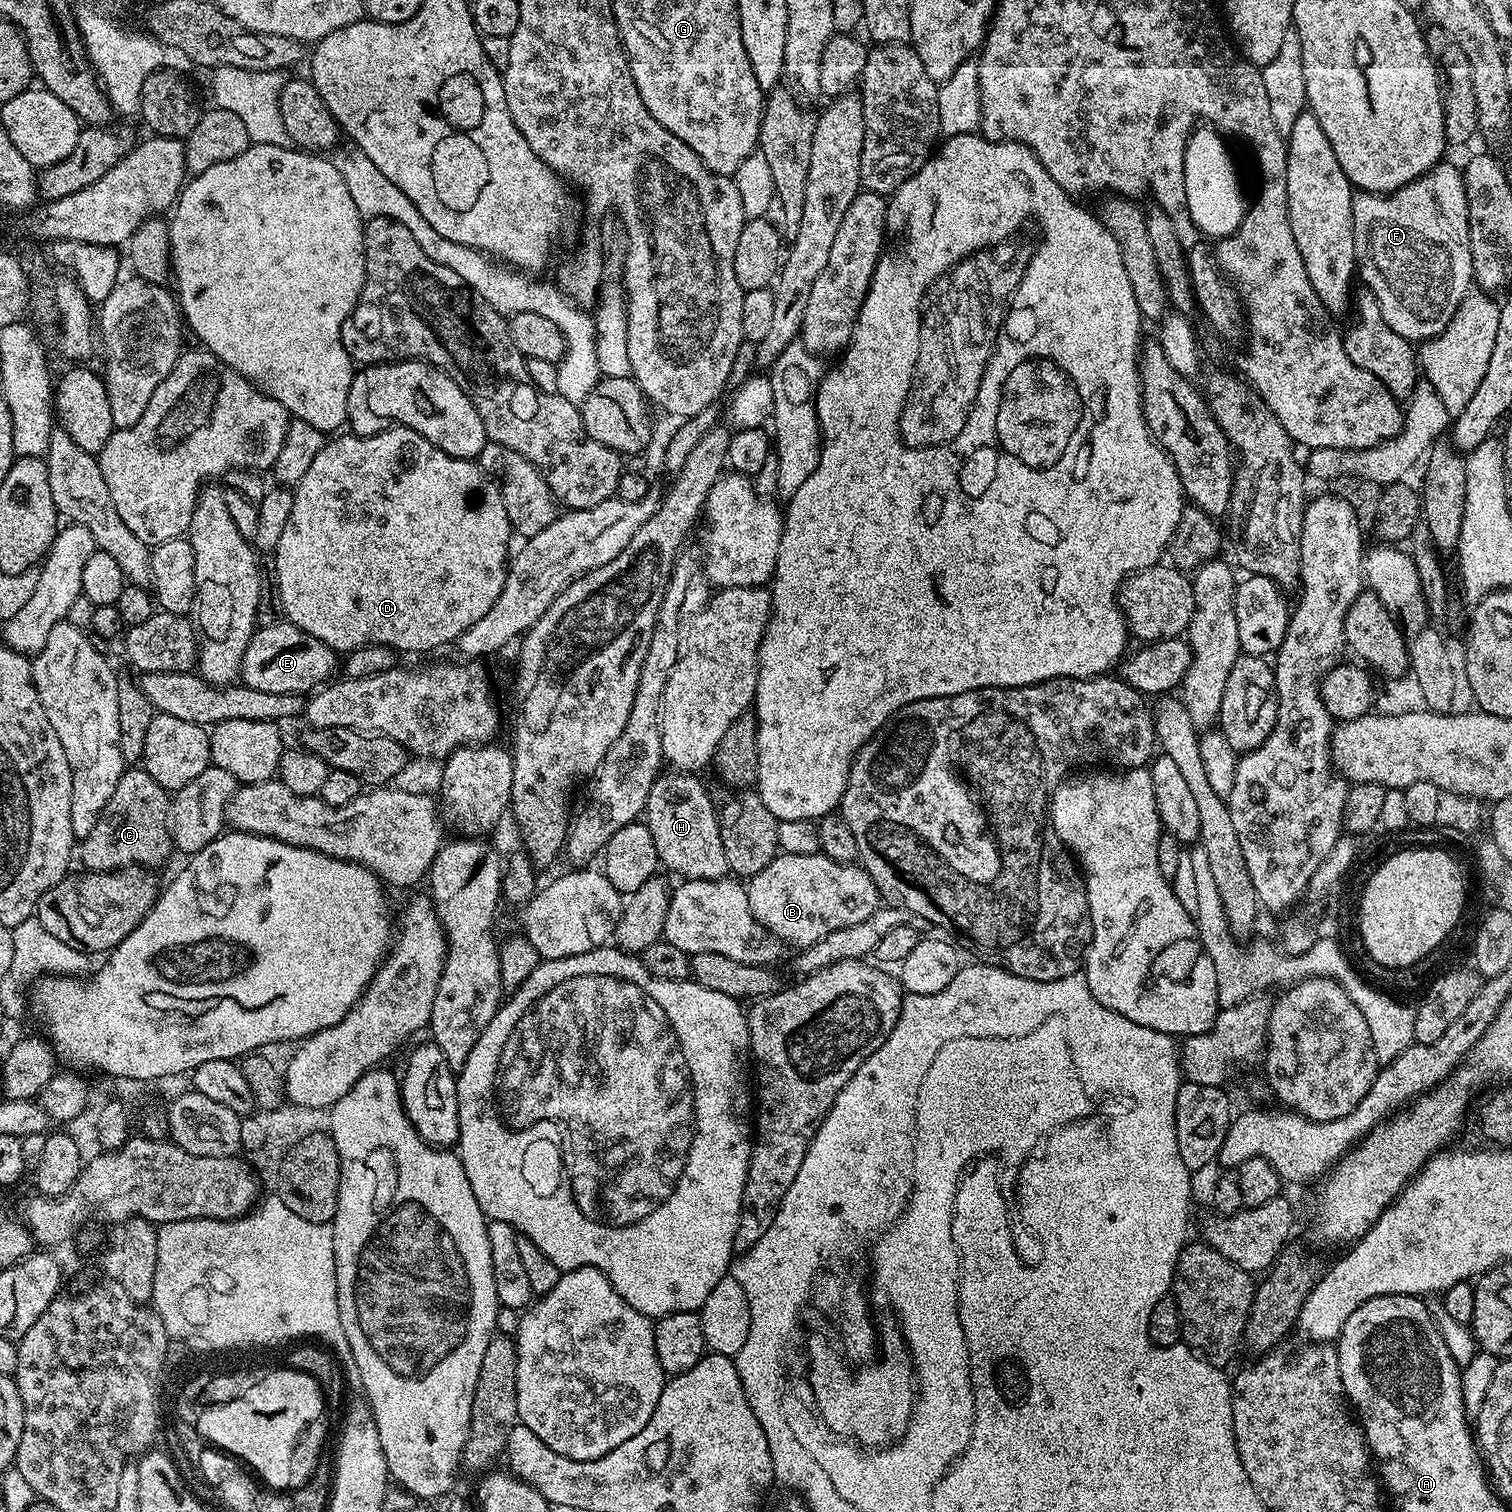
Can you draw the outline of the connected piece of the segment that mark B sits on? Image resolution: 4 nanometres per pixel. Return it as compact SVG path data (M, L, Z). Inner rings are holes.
M778 854L757 876L747 881L746 887L750 910L756 921L785 945L793 944L796 950L809 948L814 942L826 938L826 934L842 930L842 926L858 926L858 922L866 922L866 918L870 918L870 914L882 904L876 883L863 867L855 863L839 864L823 854Z

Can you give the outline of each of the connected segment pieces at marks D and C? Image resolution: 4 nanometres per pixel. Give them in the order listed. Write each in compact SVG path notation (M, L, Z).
M403 426L385 428L388 428L385 432L376 432L373 436L337 435L332 438L337 440L329 439L324 443L322 450L318 450L314 462L310 462L310 470L306 470L306 474L302 474L300 481L294 485L292 494L294 510L290 510L286 530L274 553L280 607L286 620L300 627L306 634L318 638L337 654L355 652L357 648L367 648L369 644L381 644L400 654L432 652L443 644L451 645L483 618L494 606L494 602L498 602L510 565L508 539L513 539L514 533L506 518L506 506L502 502L499 484L480 469L476 460L454 458L438 450L438 446L434 446L409 428Z
M129 767L118 778L118 786L114 794L110 794L110 802L102 810L98 822L94 824L94 830L86 839L79 841L78 860L81 860L83 867L89 872L116 872L119 868L131 868L143 866L149 870L159 869L159 864L168 860L168 855L173 855L172 831L168 828L168 814L170 811L170 794L150 774L146 774L143 767Z

